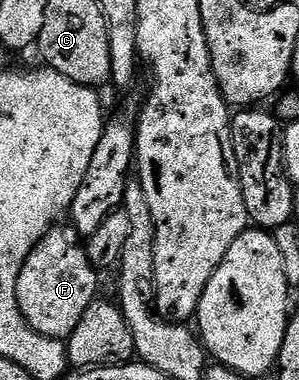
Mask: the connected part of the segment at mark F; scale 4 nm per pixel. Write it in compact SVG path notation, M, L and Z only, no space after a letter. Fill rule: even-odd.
M73 226L62 227L51 228L49 234L34 247L32 254L28 254L28 262L24 262L24 270L20 270L16 292L20 310L24 314L28 326L32 326L32 330L36 330L36 334L65 342L80 326L80 320L84 318L84 310L88 310L88 306L99 295L98 276L100 276L100 272L99 269L92 266L78 231Z

